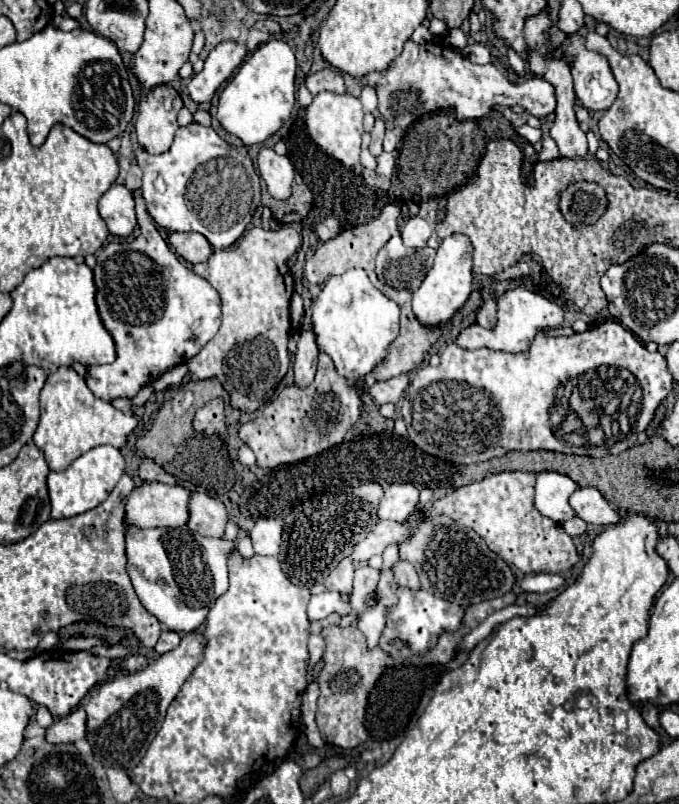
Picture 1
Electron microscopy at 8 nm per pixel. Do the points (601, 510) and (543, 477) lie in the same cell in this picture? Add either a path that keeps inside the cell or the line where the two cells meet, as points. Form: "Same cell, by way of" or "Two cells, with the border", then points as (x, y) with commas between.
Two cells, with the border (577, 515), (576, 511), (572, 508), (571, 503), (569, 503), (569, 499), (571, 498), (571, 495), (579, 487)

